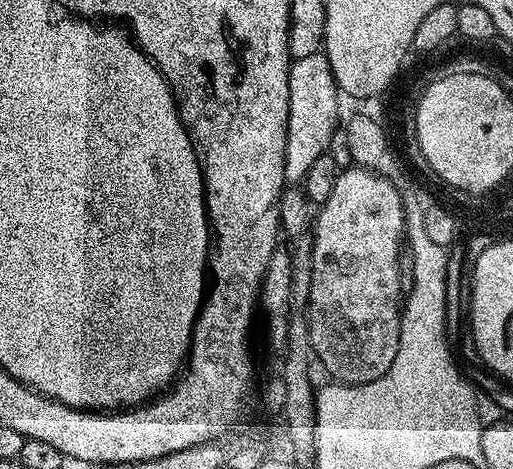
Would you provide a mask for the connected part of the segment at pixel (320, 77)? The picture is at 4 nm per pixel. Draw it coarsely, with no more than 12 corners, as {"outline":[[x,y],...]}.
{"outline":[[322,51],[288,72],[284,174],[300,185],[335,140],[340,93]]}

